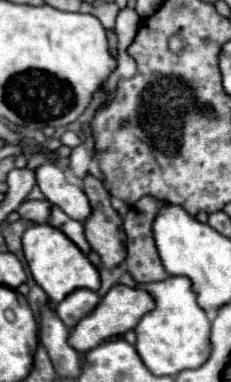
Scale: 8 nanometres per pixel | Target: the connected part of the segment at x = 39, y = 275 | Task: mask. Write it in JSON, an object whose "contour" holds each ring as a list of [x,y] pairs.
{"contour":[[[46,223],[30,225],[26,233],[22,235],[22,247],[24,247],[24,255],[26,255],[34,281],[46,291],[46,295],[54,303],[60,303],[66,295],[70,295],[76,289],[90,289],[90,291],[100,289],[98,269],[62,231],[56,231],[56,227],[46,225]]]}

